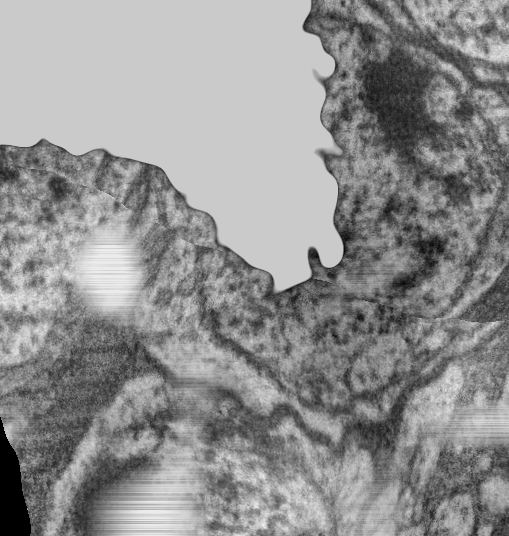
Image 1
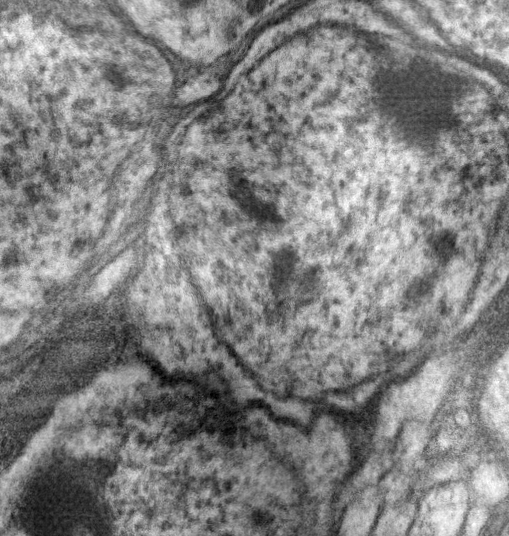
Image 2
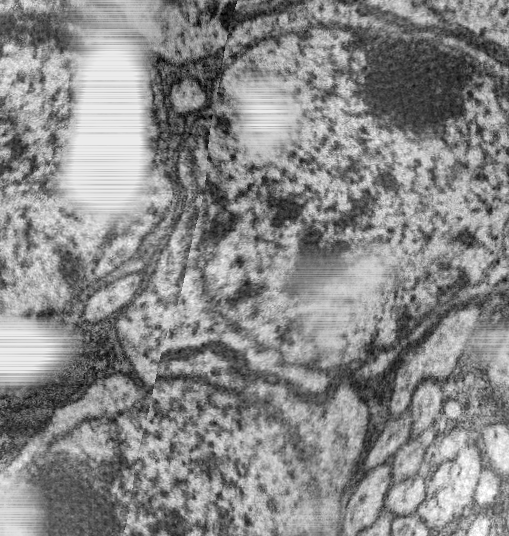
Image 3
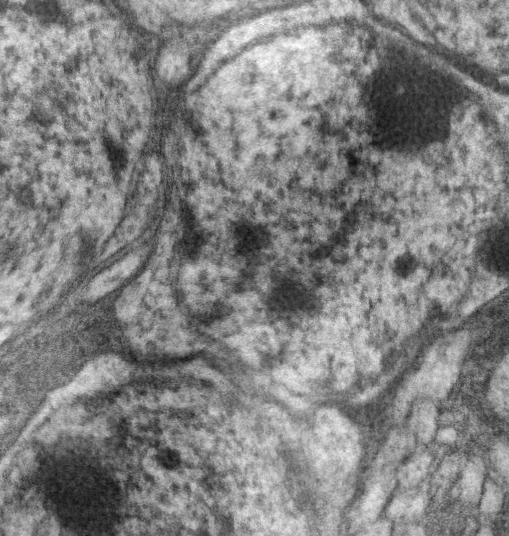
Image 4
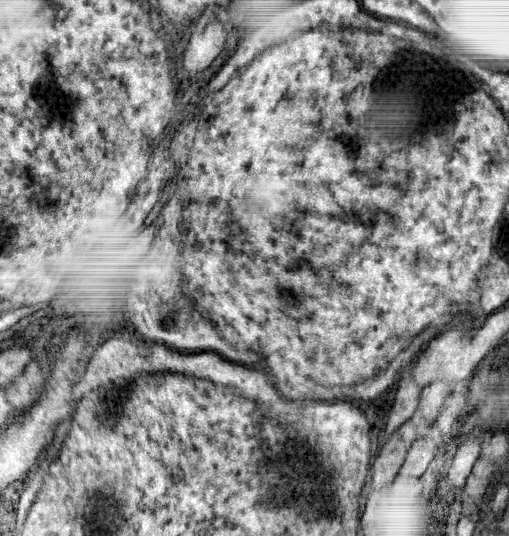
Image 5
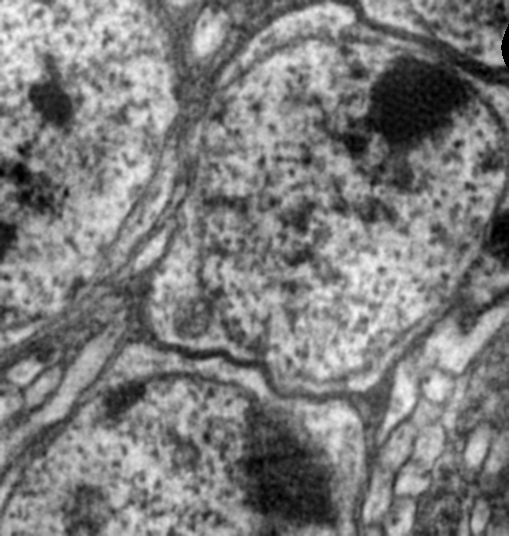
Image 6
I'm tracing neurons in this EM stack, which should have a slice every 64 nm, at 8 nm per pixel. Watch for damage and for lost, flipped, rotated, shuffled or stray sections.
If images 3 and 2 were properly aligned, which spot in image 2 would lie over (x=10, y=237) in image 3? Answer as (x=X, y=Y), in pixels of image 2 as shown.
(x=30, y=226)

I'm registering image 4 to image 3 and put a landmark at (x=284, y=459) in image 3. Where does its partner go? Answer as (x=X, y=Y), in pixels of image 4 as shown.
(x=278, y=470)

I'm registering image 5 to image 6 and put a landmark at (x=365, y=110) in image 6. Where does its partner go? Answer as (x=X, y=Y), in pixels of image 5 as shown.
(x=365, y=105)

